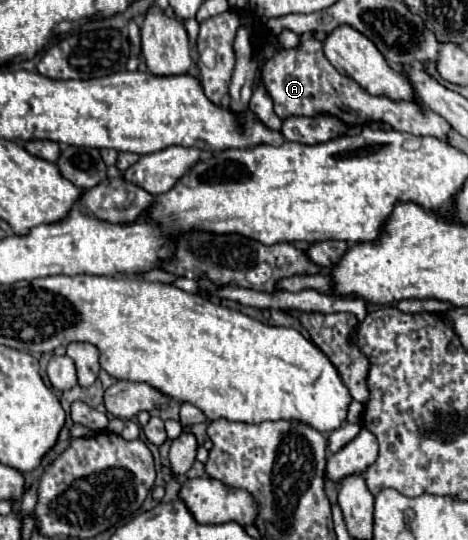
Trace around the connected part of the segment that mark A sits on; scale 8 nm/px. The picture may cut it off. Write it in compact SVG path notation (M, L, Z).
M305 32L299 36L299 44L295 48L281 50L271 60L265 62L261 70L263 88L273 100L275 114L285 120L291 116L307 116L315 118L319 114L331 114L345 124L371 124L385 122L393 130L409 132L415 136L435 136L447 138L449 122L437 112L417 106L415 102L393 102L383 96L369 96L355 80L339 74L331 62L327 62L323 54L323 44L315 38L313 32Z

